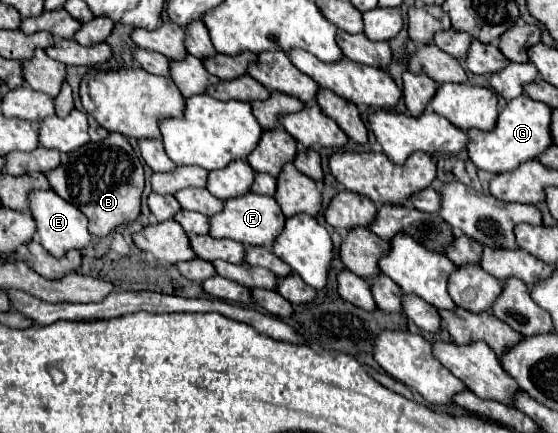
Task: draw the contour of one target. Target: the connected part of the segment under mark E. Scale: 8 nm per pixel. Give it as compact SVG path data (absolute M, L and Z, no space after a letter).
M32 190L28 194L28 206L30 206L30 214L36 222L36 234L38 234L38 242L54 256L62 256L66 250L70 248L84 248L90 244L92 236L88 232L88 220L84 218L84 214L72 206L70 202L66 202L64 198L60 198L54 190Z

